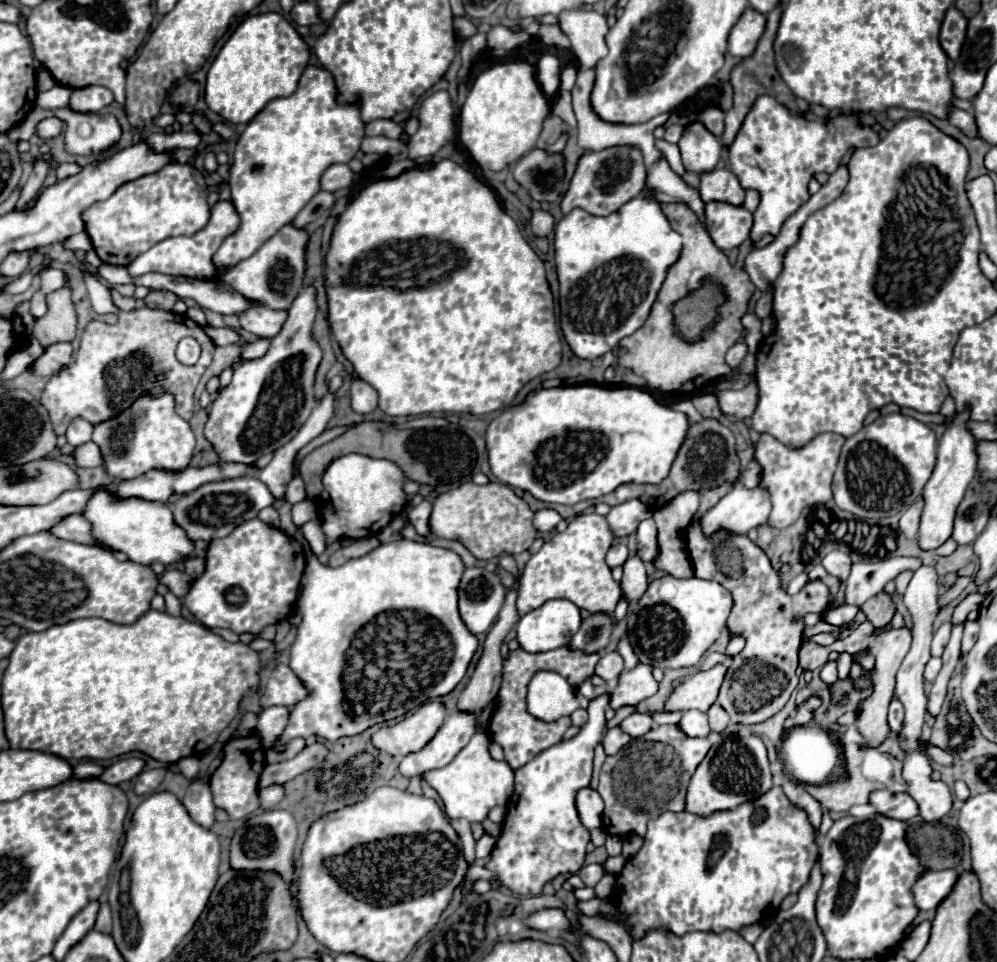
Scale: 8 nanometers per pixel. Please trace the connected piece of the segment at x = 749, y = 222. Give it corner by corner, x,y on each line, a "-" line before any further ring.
725,202
705,204
705,230
719,250
731,250
741,246
749,238
753,226
753,214
743,206
731,206

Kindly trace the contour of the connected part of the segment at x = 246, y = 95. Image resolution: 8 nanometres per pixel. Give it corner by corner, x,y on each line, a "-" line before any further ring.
277,12
245,18
225,42
207,72
205,102
231,124
247,124
267,102
291,96
299,76
309,64
309,46
297,30

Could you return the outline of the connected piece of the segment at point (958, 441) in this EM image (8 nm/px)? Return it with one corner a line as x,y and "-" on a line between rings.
961,412
955,416
953,422
947,424
947,430
943,438
939,440
939,450
937,450
937,464
935,470
925,484
923,490
923,516
921,516
921,526
917,534
917,544
921,550
937,550
941,544
945,544
953,532
953,518
957,504
963,500
965,490
969,488
975,470
977,470
977,452
975,452
975,438
971,432
965,428
965,422
969,420
969,412

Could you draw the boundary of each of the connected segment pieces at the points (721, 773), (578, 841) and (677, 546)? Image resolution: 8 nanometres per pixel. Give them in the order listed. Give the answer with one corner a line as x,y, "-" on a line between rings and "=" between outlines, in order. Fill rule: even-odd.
727,736
721,744
713,746
705,760
697,766
687,790
687,812
709,816
719,810
733,810
739,804
753,802
773,786
767,750
757,736
=
609,694
591,700
587,708
589,722
575,738
547,748
515,770
515,792
507,806
501,836
497,838
485,868
517,896
537,896
557,874
575,874
585,862
589,830
579,820
575,796
581,788
591,784
593,750
603,738
607,704
=
683,492
677,496
677,500
671,500
665,504
665,508
659,508
653,518
657,522
657,544
659,544
659,556
653,560
653,566
665,574
671,574
675,578
691,578
693,576
693,566
687,556
687,546
685,546
685,530
693,522
695,514
699,510
699,494
697,492

